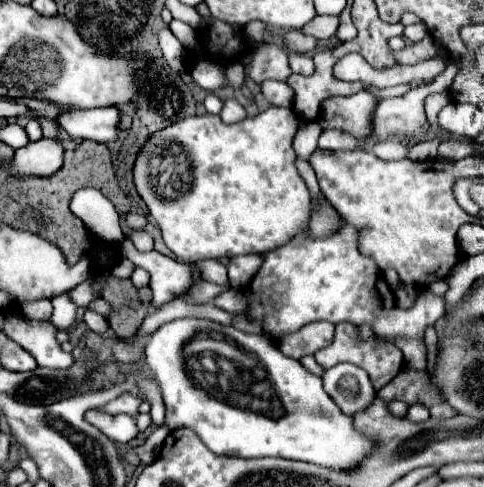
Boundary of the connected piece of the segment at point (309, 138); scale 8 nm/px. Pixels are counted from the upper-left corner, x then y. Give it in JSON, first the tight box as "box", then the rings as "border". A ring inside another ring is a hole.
{"box":[292,122,318,160],"border":[[[310,122],[306,126],[302,126],[296,136],[294,136],[294,142],[292,142],[292,148],[296,152],[298,158],[302,160],[308,160],[310,154],[316,150],[316,144],[318,144],[318,122]]]}

